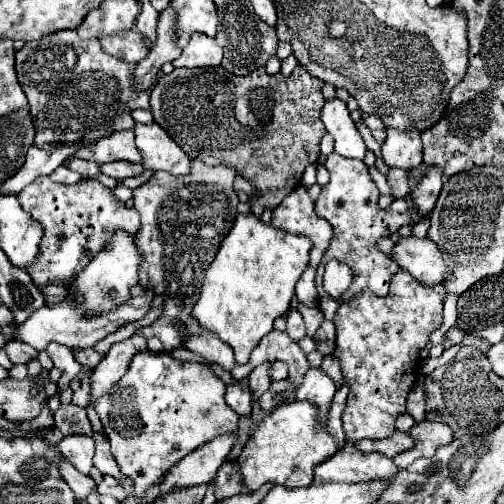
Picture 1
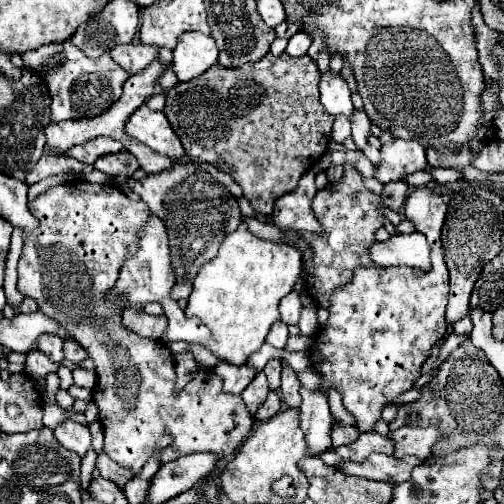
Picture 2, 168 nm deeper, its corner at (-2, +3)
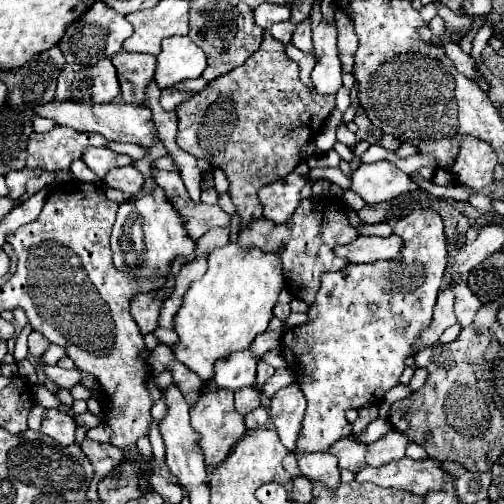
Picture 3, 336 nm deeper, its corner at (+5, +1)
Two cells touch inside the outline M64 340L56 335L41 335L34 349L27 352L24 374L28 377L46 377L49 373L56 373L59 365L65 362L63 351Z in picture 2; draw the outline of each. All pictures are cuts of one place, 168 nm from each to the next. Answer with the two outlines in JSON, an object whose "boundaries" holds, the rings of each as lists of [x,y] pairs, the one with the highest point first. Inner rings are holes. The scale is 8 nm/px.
{"boundaries":[[[[47,334],[39,337],[38,343],[34,344],[34,349],[44,352],[54,364],[61,365],[66,360],[63,346],[64,340],[61,337]]],[[[31,349],[26,354],[24,374],[28,375],[28,377],[46,377],[49,373],[57,372],[59,365],[54,364],[44,352]]]]}

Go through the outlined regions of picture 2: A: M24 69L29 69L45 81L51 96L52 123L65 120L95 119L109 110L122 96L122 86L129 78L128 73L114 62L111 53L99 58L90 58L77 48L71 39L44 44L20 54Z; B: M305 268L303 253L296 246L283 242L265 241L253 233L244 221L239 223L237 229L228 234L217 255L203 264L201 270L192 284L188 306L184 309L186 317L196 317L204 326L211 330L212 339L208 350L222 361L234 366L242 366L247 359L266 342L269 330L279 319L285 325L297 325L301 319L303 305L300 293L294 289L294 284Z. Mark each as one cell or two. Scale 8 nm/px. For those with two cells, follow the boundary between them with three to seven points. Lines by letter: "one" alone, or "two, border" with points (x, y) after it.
A: one
B: two, border (293, 290), (287, 293), (278, 303), (277, 309), (280, 318)

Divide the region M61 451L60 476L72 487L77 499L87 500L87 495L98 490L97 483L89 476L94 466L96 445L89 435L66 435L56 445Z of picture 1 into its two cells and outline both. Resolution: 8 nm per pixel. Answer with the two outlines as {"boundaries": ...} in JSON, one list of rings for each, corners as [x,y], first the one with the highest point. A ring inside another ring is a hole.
{"boundaries":[[[[66,435],[56,445],[62,456],[80,471],[81,474],[89,474],[94,466],[96,445],[89,435]]],[[[61,456],[60,464],[60,476],[67,482],[69,487],[72,487],[73,493],[77,499],[82,501],[87,500],[87,495],[92,491],[98,490],[97,483],[89,476],[89,474],[81,474],[77,471],[68,459]]]]}

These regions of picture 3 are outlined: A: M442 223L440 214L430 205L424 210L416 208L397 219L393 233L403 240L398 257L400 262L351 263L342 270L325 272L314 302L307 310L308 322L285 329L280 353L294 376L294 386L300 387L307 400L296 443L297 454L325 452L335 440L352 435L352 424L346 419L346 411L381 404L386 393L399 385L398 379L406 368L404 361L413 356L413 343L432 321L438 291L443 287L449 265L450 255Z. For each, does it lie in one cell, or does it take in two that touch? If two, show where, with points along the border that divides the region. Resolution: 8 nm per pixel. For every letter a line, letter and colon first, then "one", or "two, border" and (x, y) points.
A: one

